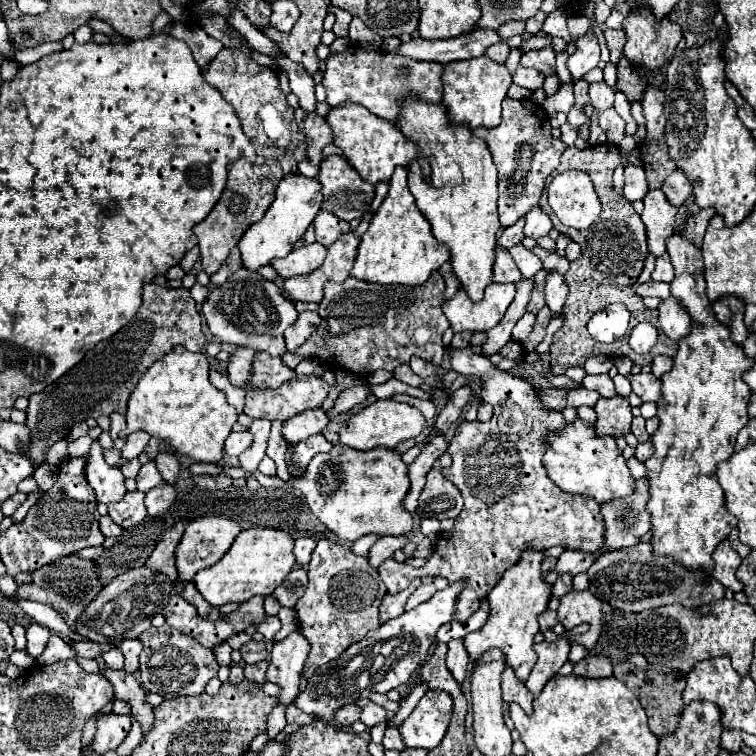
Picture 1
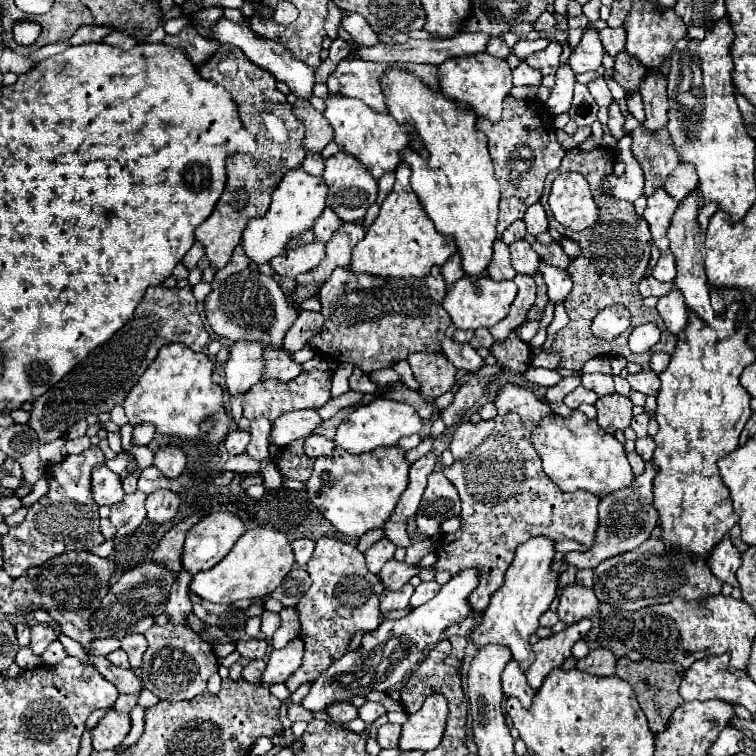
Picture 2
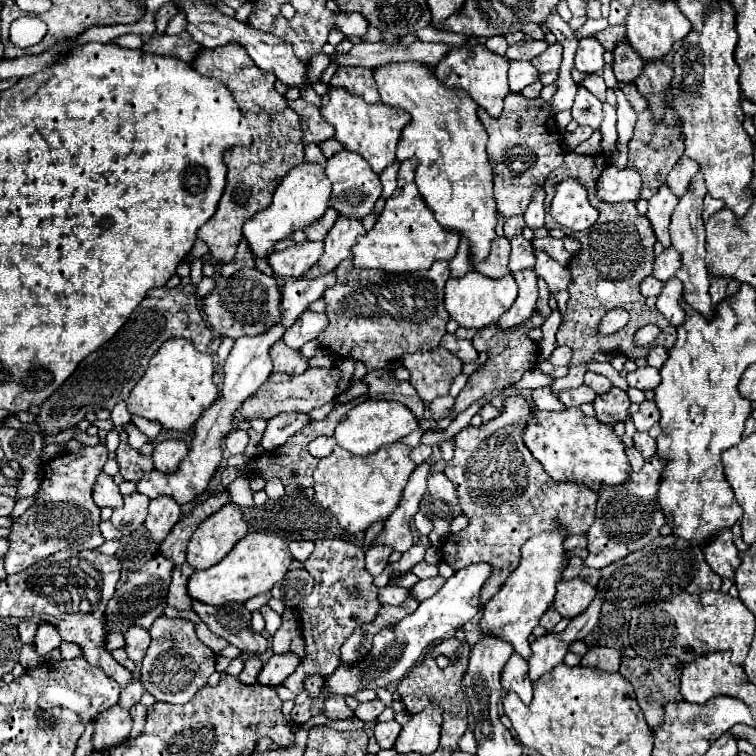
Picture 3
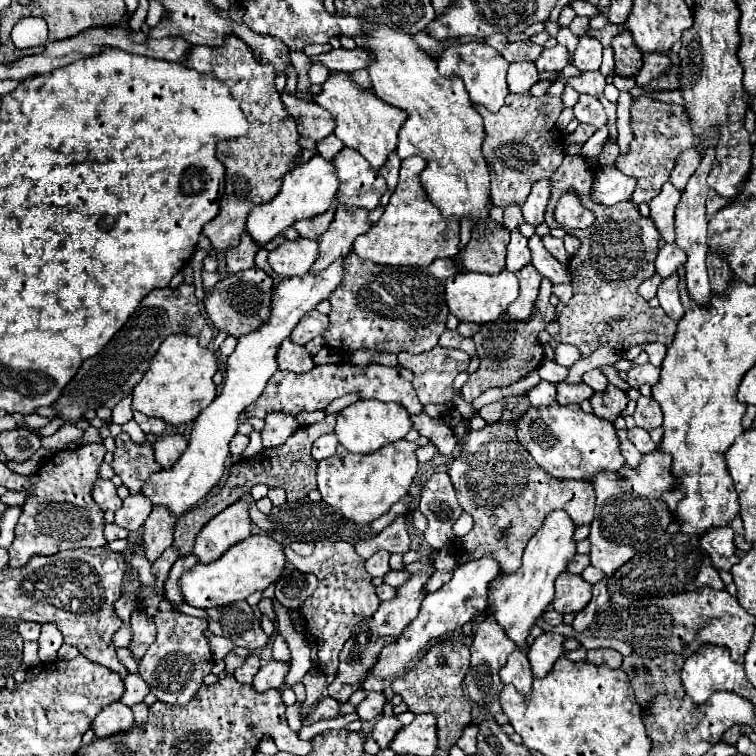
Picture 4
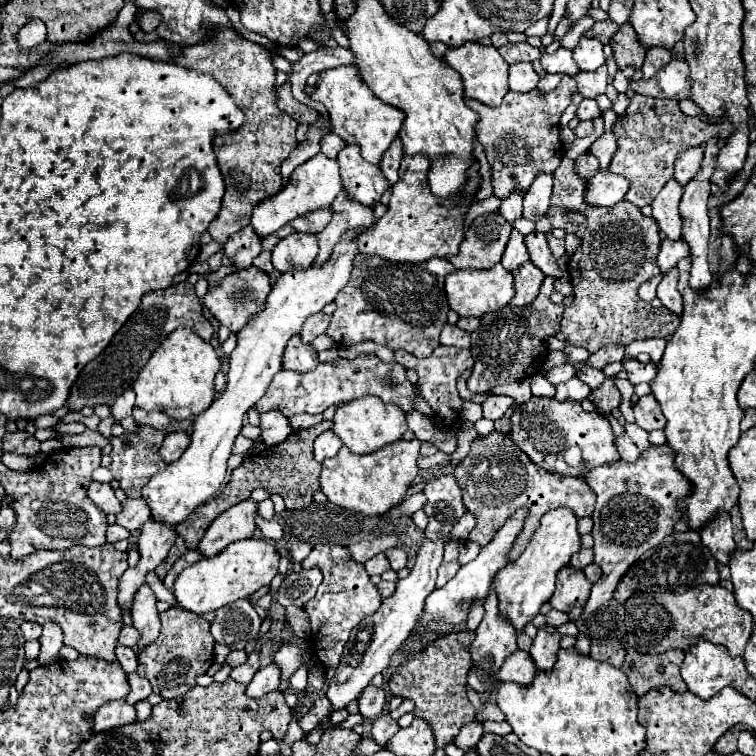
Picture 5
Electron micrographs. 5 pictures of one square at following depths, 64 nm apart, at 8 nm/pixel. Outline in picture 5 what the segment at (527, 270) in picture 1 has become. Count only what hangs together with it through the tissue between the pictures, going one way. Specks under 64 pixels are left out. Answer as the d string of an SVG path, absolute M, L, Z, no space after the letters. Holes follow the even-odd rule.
M512 230L510 240L506 244L506 250L504 250L504 256L502 256L502 266L512 272L520 264L524 264L526 260L530 260L530 256L528 256L528 252L524 248L524 236L518 230Z

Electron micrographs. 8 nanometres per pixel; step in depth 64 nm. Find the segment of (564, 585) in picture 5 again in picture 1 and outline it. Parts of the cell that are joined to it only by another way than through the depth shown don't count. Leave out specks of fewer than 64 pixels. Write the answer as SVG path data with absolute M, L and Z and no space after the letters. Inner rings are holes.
M570 590L560 600L558 622L566 630L572 630L582 622L590 624L590 630L582 636L576 636L574 642L592 650L602 630L602 602L596 600L596 596L592 596L590 590Z

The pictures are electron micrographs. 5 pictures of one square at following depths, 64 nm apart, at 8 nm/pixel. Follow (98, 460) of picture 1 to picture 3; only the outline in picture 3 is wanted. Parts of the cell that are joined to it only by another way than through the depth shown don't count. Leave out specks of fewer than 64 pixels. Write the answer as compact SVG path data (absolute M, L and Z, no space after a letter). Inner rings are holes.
M100 474L96 484L94 484L94 502L104 508L104 506L110 506L110 508L120 508L122 504L122 496L120 496L120 490L118 486L114 484L112 476L108 474Z

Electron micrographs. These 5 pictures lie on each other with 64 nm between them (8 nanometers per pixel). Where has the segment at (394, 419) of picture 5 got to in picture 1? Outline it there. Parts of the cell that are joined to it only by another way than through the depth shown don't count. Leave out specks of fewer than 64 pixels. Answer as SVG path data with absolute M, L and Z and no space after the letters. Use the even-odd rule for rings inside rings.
M376 400L374 404L362 408L356 412L342 428L340 428L340 444L354 448L354 450L372 450L376 446L384 448L394 448L398 442L408 440L408 438L418 438L426 426L424 416L402 402L396 400Z

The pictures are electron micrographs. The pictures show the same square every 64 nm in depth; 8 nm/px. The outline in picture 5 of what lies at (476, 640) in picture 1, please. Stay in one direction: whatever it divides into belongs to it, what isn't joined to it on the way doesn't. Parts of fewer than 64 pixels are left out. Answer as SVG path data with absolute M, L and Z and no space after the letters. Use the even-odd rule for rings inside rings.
M556 508L542 516L526 550L518 560L504 566L494 578L494 590L500 600L500 612L514 624L518 632L538 614L540 606L546 604L554 592L558 570L570 562L572 554L582 548L578 534L578 518L570 508Z

